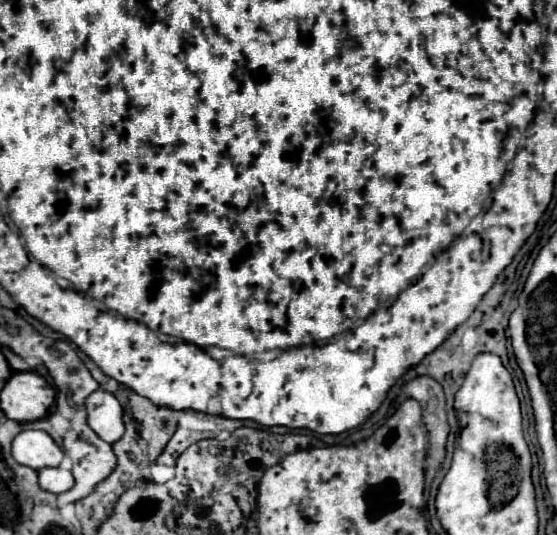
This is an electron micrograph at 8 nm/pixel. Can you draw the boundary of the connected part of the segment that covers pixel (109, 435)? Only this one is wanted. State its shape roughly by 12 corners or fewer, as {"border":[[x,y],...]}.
{"border":[[99,388],[87,398],[87,422],[113,444],[123,436],[123,408]]}

